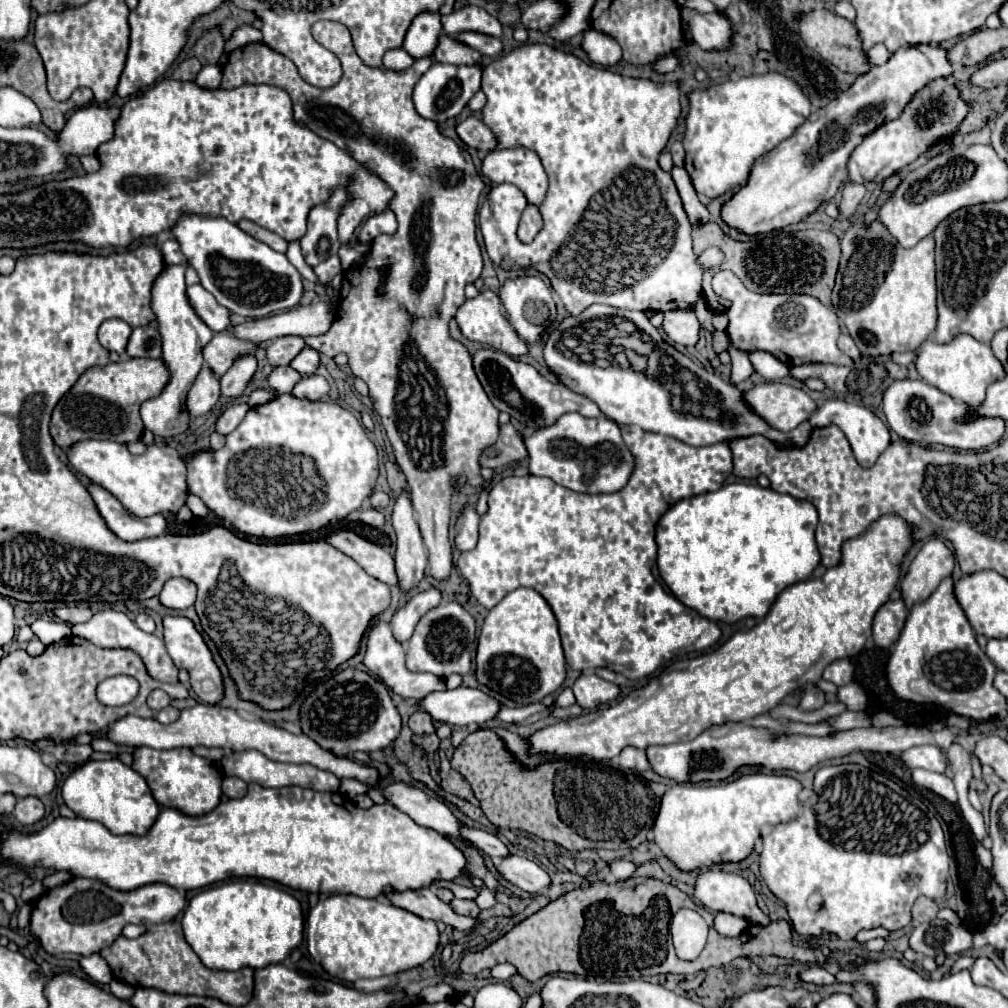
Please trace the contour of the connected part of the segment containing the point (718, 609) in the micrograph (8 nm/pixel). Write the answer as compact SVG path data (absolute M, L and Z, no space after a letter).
M727 484L715 492L679 500L661 516L657 524L659 574L685 606L705 618L737 622L747 616L765 616L783 588L807 580L819 566L815 526L817 510L807 500L797 500L757 484Z

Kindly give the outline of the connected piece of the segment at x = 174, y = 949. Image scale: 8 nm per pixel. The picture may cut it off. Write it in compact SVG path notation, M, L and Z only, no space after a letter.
M177 920L149 926L143 936L133 940L121 934L111 946L103 948L99 954L107 960L113 978L133 988L157 988L169 994L211 996L231 1006L243 1006L253 996L253 968L229 972L229 970L211 970L203 966L199 956L187 944L181 924Z

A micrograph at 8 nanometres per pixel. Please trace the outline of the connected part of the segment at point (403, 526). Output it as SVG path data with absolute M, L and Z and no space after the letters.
M403 490L393 504L393 516L391 516L393 528L397 532L397 550L395 550L395 564L397 564L397 576L399 586L403 590L415 588L427 568L427 550L415 520L415 512L411 506L411 496L407 490Z

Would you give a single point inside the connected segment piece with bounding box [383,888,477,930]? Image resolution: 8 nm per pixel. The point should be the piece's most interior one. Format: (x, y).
(423, 902)

